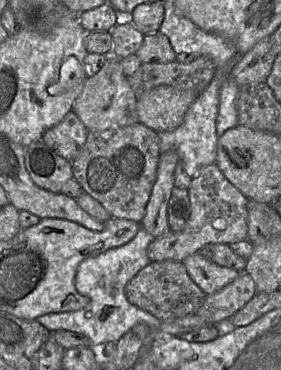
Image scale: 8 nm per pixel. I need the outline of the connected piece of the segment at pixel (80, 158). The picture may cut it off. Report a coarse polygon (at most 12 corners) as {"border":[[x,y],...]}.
{"border":[[88,131],[73,178],[111,217],[140,223],[159,133]]}

